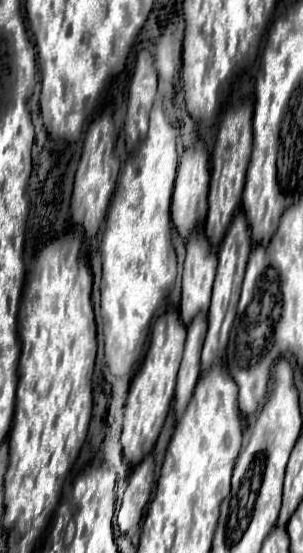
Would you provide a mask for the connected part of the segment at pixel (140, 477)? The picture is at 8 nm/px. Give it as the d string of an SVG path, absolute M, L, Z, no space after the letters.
M146 455L130 473L128 487L122 497L122 507L118 511L118 527L120 531L128 531L136 527L142 519L144 507L150 499L154 483L154 457Z

